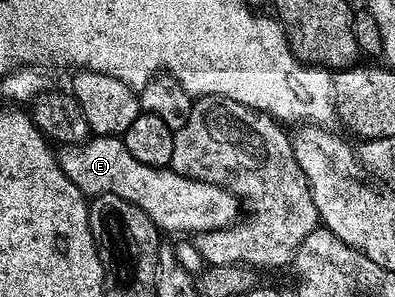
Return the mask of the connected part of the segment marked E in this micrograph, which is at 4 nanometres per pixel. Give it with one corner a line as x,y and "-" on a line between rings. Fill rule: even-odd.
116,135
90,137
86,143
75,147
65,147
59,158
63,173
87,197
95,195
114,195
131,201
151,217
153,224
162,232
191,231
198,233
221,230
232,226
238,220
241,203
236,195
222,187
210,183
185,179
169,167
152,167
135,161
127,153
124,138

